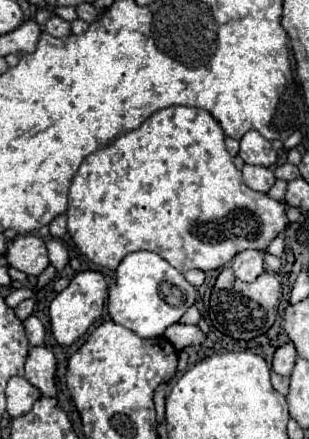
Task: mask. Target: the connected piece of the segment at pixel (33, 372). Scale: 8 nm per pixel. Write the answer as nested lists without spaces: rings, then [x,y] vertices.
[[[39,344],[31,348],[27,364],[25,364],[25,378],[43,394],[43,396],[55,396],[55,356],[53,352]]]

